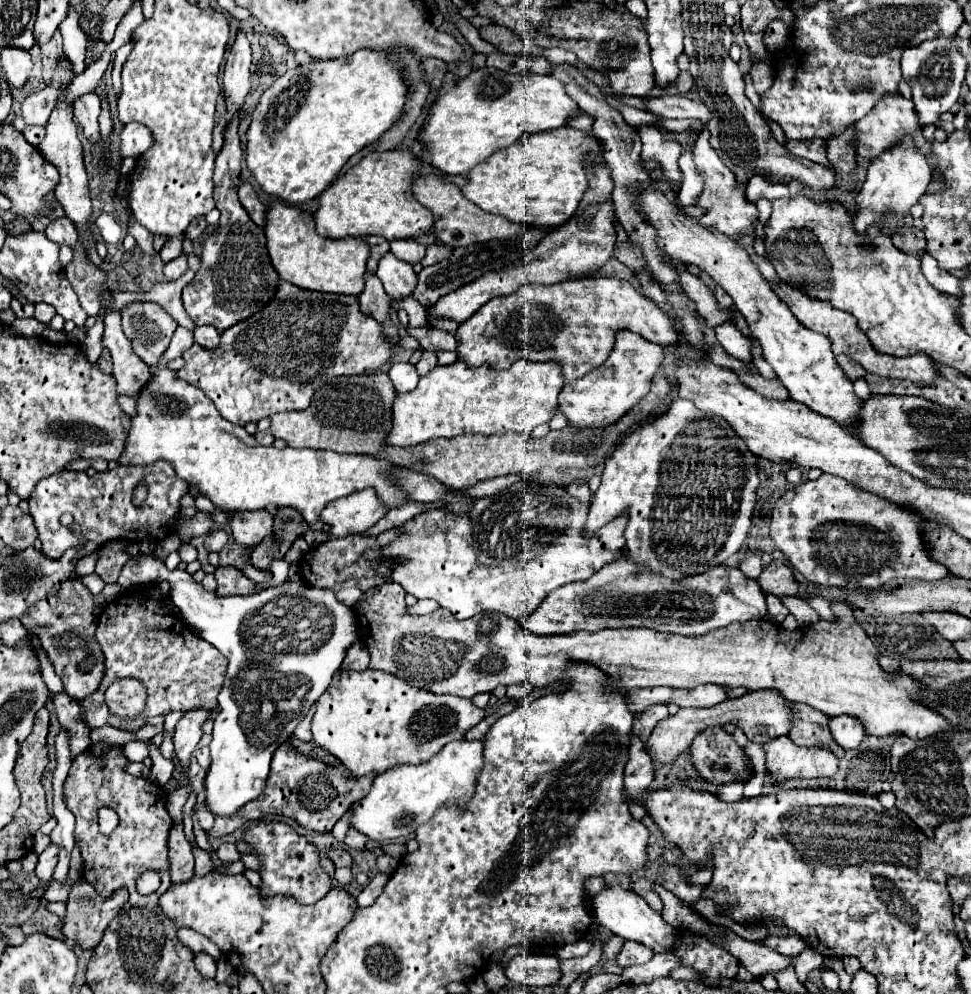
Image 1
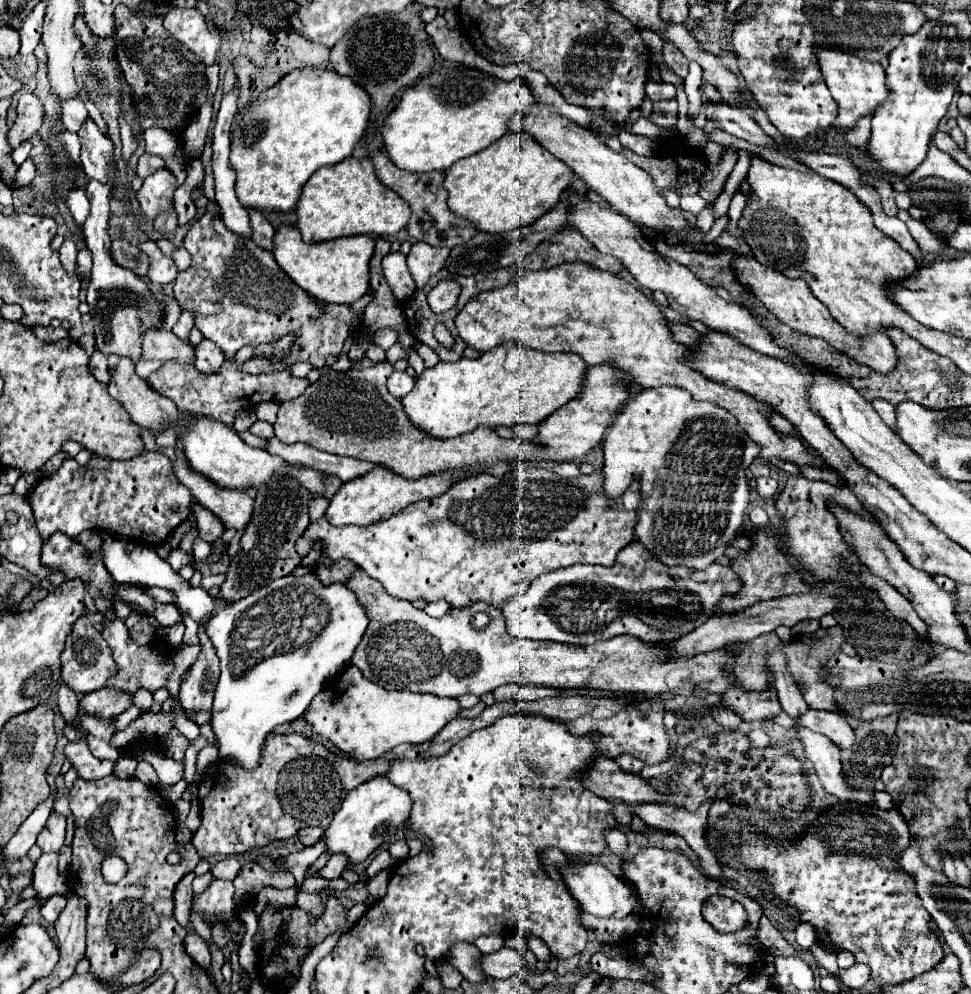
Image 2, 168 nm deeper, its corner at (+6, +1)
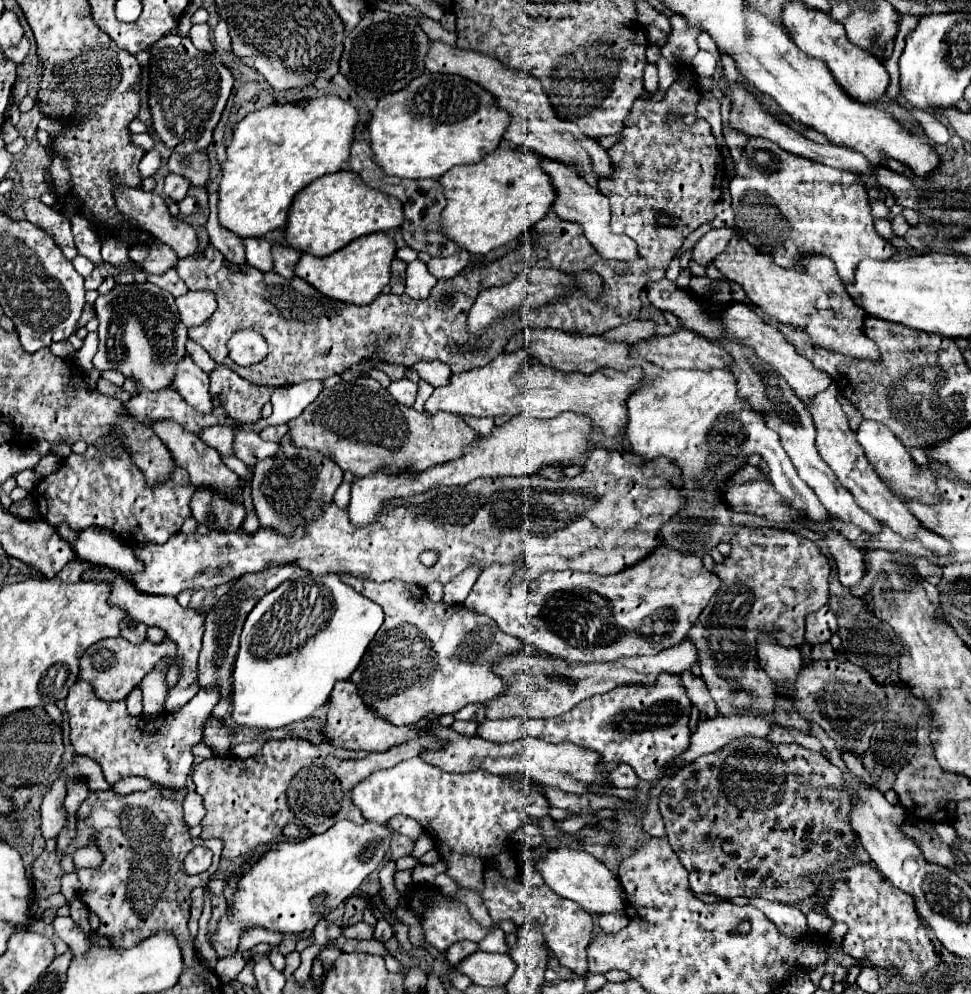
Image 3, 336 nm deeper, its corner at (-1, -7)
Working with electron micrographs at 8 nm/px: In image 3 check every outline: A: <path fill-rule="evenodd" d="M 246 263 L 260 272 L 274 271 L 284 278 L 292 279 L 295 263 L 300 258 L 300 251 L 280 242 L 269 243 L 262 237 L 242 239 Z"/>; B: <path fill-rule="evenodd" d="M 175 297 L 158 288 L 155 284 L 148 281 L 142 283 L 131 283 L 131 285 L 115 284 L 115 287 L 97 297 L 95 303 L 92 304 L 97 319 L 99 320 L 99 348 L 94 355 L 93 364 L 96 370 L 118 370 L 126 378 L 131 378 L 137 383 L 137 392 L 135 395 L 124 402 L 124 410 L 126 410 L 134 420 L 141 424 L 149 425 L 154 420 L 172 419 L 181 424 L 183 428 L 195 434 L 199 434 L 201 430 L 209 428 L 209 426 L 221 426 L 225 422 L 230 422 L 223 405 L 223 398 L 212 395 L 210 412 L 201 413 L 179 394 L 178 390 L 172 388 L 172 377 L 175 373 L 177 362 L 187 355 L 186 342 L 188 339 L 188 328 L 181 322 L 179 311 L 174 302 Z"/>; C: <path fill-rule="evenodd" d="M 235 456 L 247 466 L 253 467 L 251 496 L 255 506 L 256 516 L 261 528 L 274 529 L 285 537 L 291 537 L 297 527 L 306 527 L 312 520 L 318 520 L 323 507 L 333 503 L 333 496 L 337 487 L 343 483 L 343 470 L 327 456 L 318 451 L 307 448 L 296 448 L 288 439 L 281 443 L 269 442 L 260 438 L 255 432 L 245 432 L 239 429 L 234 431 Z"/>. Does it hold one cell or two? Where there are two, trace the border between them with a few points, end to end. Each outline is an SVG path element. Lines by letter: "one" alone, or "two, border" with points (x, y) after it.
A: two, border (271, 243), (270, 254), (273, 270)
B: two, border (170, 386), (160, 387), (154, 391), (141, 390), (136, 393)
C: two, border (280, 443), (276, 454), (262, 459), (253, 468)

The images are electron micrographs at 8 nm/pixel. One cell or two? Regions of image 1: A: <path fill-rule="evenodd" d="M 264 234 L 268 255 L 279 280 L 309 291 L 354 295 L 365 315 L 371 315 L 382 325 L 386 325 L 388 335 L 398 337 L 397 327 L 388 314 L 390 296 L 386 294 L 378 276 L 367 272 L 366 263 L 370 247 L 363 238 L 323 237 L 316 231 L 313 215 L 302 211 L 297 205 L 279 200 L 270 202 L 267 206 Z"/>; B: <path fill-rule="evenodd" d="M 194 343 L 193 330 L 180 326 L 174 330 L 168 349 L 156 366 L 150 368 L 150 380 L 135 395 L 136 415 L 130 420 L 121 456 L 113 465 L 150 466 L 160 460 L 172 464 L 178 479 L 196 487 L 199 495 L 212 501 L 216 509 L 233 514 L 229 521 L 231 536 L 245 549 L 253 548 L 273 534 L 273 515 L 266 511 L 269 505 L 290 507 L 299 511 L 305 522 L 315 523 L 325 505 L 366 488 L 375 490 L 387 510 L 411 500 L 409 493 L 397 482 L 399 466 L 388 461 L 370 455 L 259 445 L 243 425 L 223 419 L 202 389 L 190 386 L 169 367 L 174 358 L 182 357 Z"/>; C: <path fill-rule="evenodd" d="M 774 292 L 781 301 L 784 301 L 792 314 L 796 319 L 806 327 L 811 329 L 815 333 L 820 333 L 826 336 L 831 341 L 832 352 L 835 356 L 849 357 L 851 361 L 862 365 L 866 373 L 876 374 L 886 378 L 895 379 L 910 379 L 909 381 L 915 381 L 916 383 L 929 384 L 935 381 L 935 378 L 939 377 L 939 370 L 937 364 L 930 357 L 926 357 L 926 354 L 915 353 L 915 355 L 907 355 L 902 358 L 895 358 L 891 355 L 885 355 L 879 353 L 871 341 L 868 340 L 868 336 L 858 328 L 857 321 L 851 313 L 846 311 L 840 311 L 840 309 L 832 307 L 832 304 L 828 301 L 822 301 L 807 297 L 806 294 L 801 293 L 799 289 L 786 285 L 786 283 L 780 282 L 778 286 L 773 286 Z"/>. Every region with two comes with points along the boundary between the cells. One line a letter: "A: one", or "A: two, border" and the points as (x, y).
A: two, border (366, 271), (363, 274), (363, 288), (357, 297)
B: two, border (265, 510), (241, 510), (233, 514)
C: one

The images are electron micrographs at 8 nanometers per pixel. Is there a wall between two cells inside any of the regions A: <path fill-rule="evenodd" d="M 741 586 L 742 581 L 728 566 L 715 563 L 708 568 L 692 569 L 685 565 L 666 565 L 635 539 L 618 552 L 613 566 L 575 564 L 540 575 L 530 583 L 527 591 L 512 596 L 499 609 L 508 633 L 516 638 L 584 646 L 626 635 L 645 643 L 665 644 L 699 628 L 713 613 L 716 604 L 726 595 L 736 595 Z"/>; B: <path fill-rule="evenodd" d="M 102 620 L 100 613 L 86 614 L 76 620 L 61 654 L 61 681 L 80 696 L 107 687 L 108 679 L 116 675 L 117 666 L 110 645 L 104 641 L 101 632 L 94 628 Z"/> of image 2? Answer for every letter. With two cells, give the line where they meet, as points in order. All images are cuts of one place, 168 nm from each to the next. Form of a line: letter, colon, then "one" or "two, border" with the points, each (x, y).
A: one
B: one

